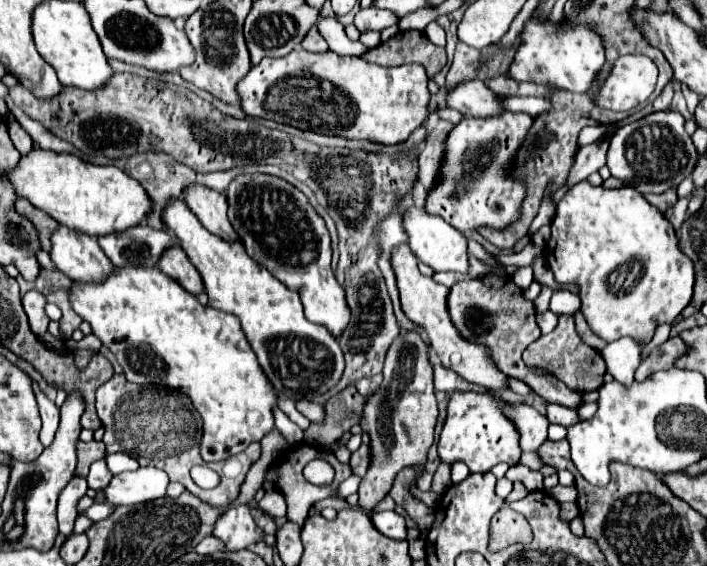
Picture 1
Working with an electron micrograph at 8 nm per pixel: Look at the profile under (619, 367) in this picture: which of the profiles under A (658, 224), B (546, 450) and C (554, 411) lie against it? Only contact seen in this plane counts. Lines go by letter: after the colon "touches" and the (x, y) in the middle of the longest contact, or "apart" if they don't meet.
A: touches (627, 337)
B: apart
C: apart

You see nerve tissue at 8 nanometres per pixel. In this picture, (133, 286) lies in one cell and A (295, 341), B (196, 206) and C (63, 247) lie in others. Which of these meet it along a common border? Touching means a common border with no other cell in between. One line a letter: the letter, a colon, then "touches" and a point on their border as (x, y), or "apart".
A: touches (248, 342)
B: apart
C: touches (94, 282)

